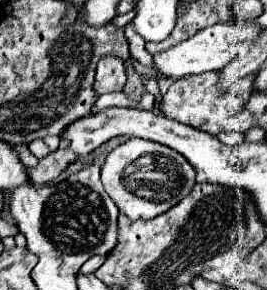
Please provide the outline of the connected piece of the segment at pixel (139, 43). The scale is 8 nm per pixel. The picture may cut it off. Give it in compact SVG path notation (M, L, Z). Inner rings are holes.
M127 23L125 25L125 37L127 37L127 41L129 41L129 51L131 51L131 55L135 57L135 59L139 59L145 67L151 67L153 69L153 65L149 63L149 59L151 59L151 55L145 51L145 41L143 41L143 37L135 31L135 27L133 27L133 23Z

